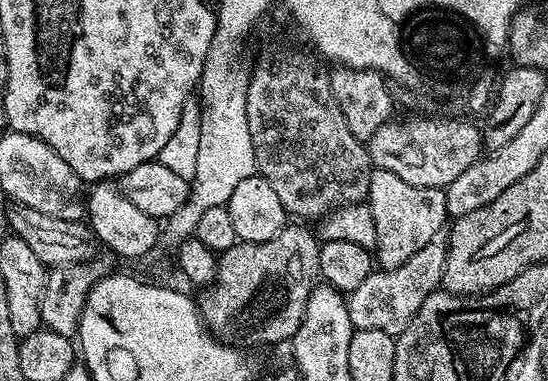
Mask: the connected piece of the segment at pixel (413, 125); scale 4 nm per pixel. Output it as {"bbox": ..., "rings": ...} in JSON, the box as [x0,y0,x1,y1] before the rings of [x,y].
{"bbox":[368,116,484,190],"rings":[[[414,116],[411,120],[392,118],[368,141],[370,163],[374,168],[392,170],[412,186],[428,186],[445,190],[468,166],[480,159],[484,152],[484,132],[470,118],[442,116]]]}

